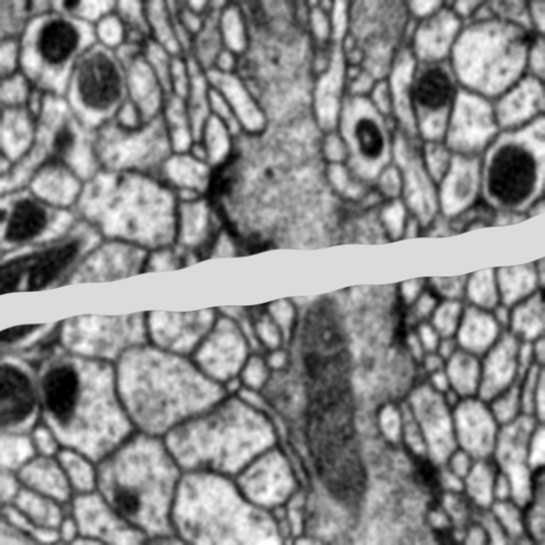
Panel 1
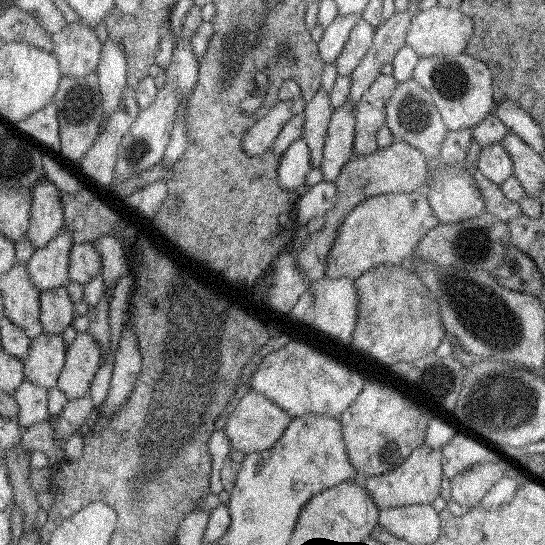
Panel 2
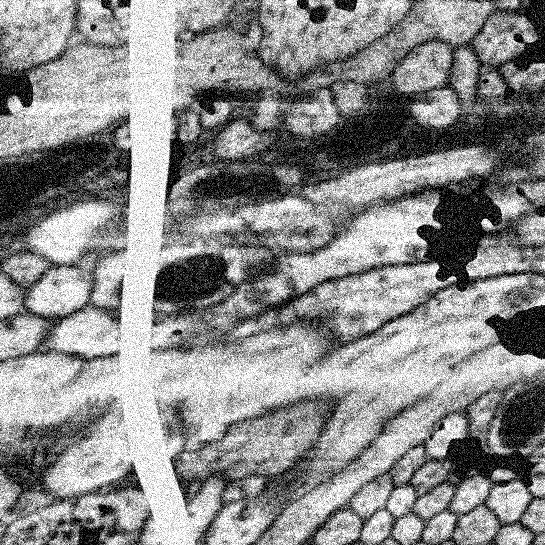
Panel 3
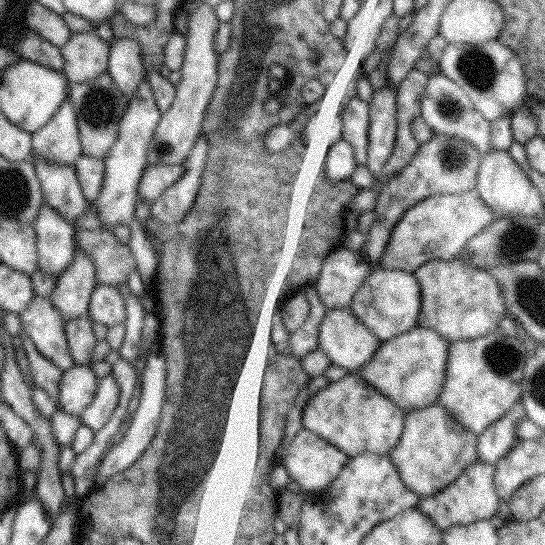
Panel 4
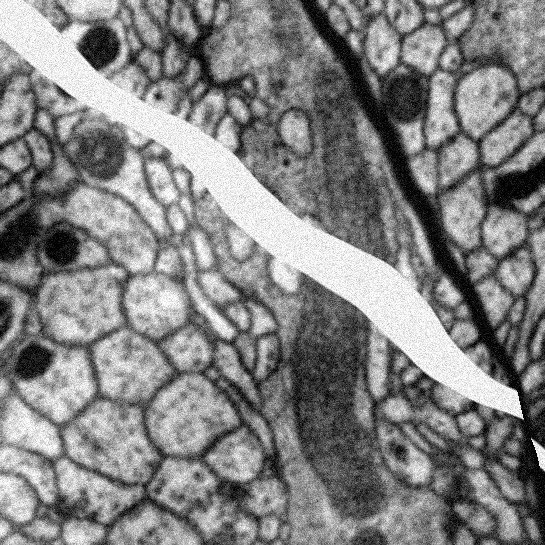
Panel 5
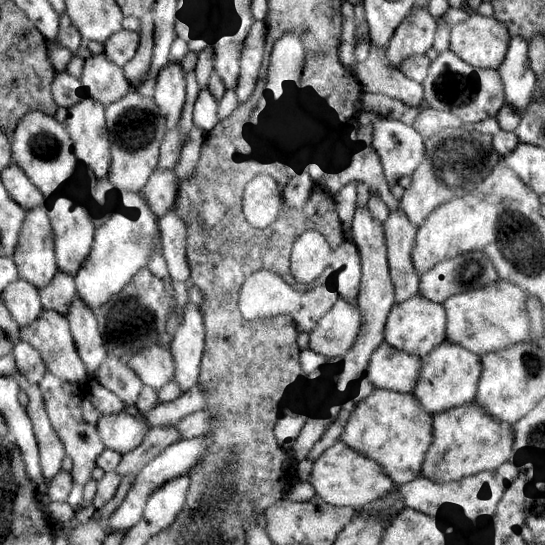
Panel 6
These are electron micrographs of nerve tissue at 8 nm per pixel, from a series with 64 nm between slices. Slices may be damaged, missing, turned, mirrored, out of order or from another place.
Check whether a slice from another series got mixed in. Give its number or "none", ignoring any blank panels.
3

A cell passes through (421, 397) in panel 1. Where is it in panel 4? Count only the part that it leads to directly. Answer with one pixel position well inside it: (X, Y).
(103, 404)

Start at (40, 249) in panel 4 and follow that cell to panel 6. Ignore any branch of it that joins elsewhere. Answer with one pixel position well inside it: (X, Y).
(73, 230)

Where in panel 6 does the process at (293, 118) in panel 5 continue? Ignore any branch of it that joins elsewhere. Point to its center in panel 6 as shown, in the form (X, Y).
(261, 198)

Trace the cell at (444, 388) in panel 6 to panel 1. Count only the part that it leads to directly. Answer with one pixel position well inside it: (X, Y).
(156, 390)

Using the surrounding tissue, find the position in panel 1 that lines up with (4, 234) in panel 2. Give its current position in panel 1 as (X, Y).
(520, 295)

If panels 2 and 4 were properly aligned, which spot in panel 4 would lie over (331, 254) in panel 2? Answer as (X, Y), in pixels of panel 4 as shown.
(380, 250)

